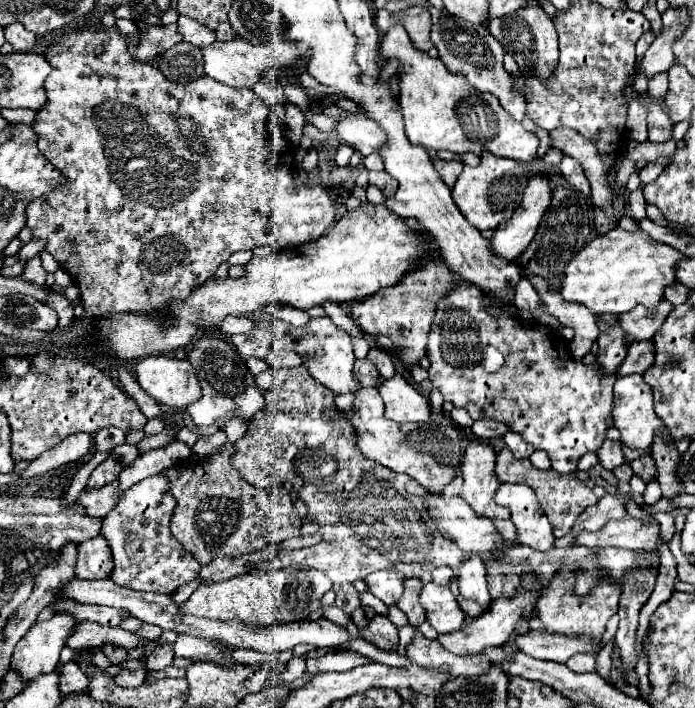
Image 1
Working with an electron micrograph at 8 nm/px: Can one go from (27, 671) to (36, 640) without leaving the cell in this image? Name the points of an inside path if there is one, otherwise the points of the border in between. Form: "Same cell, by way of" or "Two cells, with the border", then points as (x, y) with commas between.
Same cell, by way of (36, 656)

